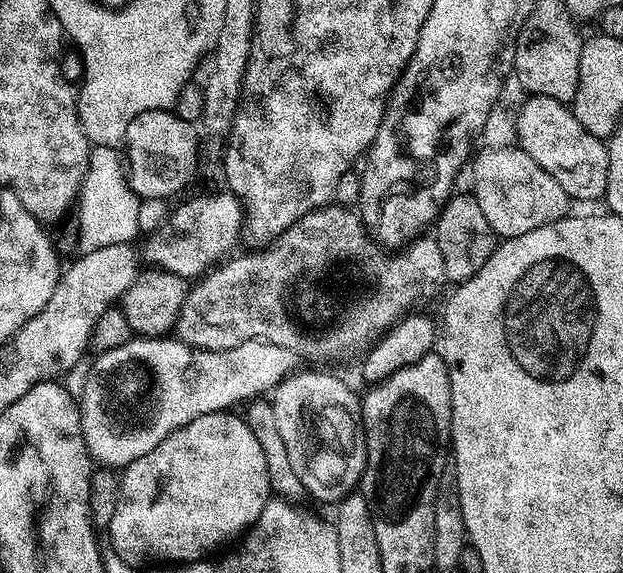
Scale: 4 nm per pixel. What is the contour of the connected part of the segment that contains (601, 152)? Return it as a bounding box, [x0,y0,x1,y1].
[513,95,607,201]

